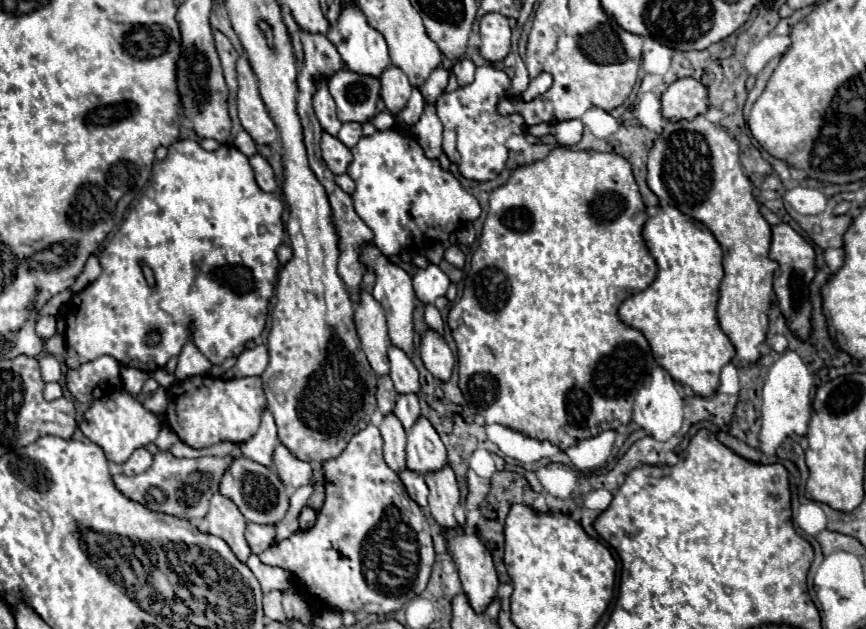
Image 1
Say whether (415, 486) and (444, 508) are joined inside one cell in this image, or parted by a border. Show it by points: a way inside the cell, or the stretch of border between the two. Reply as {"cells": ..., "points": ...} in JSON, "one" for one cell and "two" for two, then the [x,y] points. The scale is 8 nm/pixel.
{"cells":"two","points":[[425,477],[426,484],[429,488],[428,511]]}

